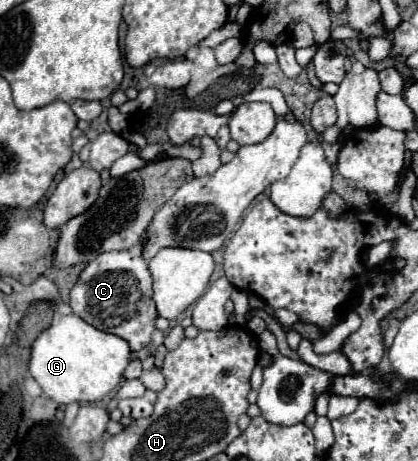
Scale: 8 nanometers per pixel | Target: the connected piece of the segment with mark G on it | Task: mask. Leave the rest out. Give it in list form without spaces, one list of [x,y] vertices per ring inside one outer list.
[[[69,313],[57,319],[35,339],[29,371],[41,385],[43,393],[57,403],[95,403],[119,385],[121,375],[129,365],[129,353],[131,349],[121,337],[103,333],[75,313]]]

